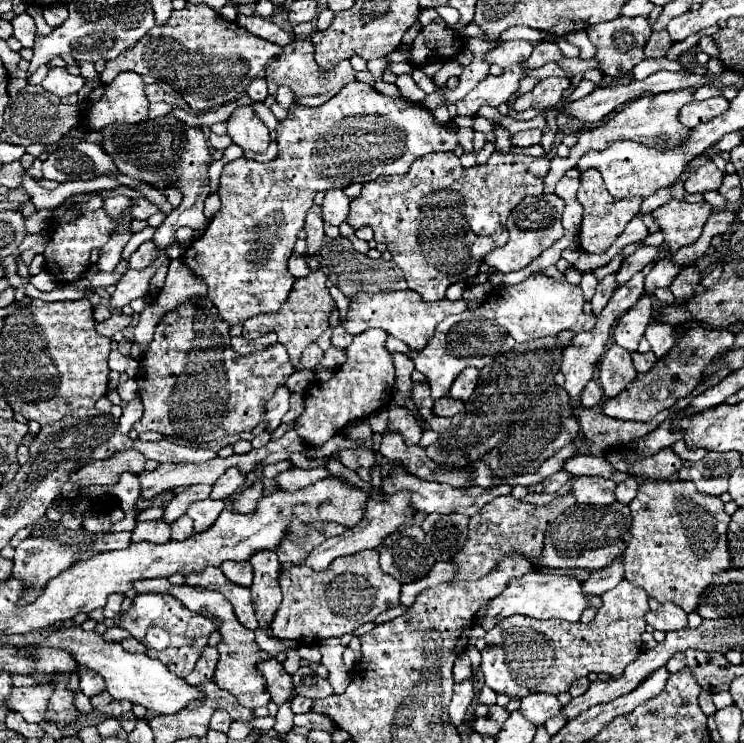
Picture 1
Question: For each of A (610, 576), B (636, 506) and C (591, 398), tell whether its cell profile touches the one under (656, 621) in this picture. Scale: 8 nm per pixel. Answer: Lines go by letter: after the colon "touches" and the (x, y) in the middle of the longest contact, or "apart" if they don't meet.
A: apart
B: touches (676, 604)
C: apart

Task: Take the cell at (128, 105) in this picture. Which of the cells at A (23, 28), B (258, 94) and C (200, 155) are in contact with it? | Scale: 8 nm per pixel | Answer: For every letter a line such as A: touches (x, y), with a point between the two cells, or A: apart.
A: apart
B: apart
C: touches (123, 123)

